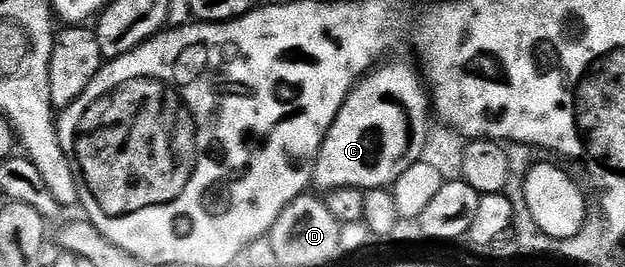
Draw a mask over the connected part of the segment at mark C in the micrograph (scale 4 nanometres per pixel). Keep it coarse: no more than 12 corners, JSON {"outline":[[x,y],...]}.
{"outline":[[387,63],[352,88],[312,164],[321,192],[388,189],[422,159],[430,92]]}

